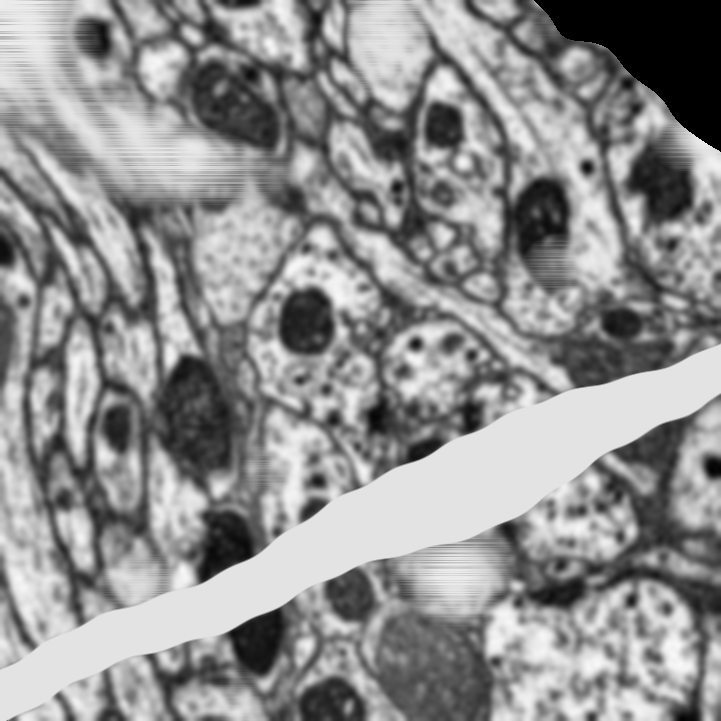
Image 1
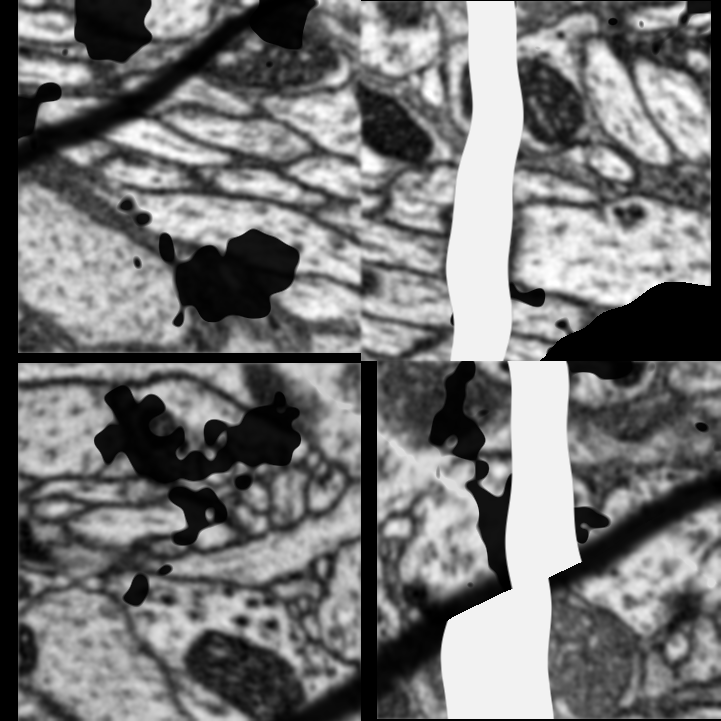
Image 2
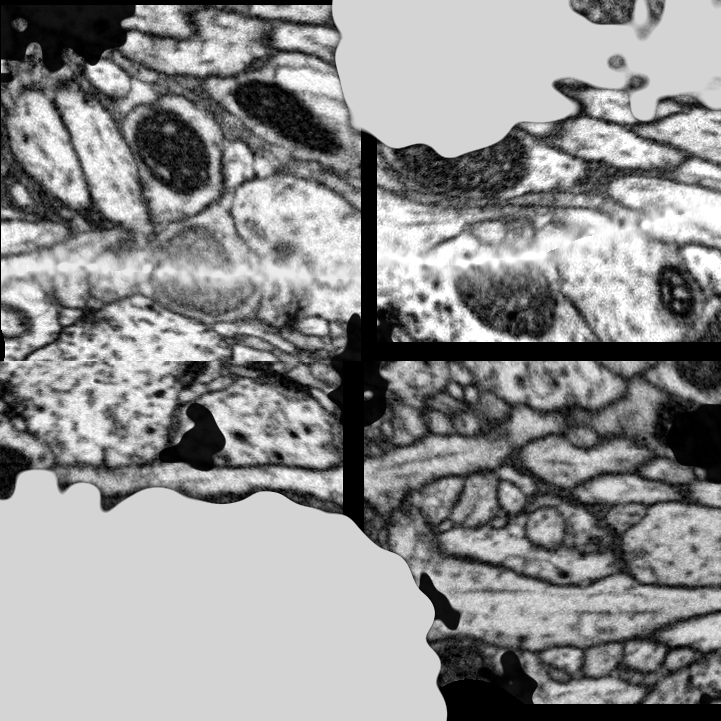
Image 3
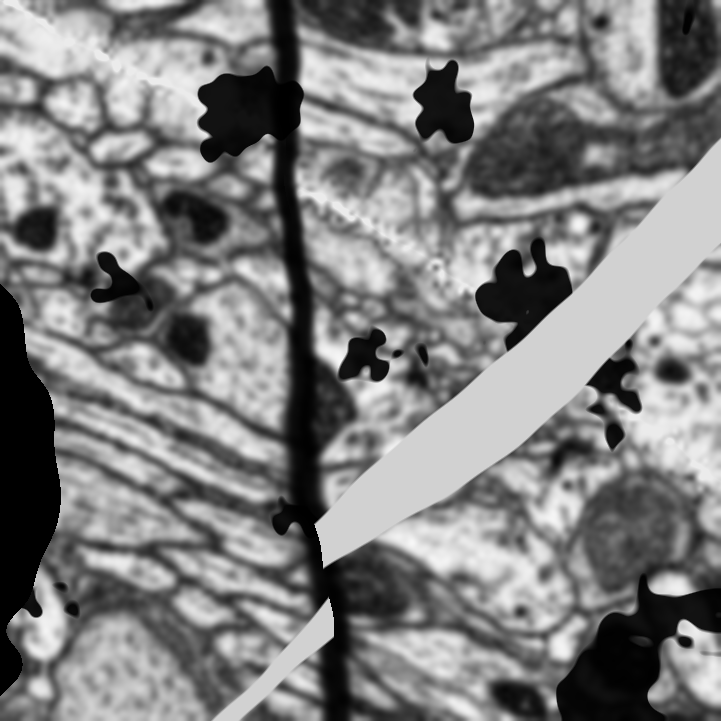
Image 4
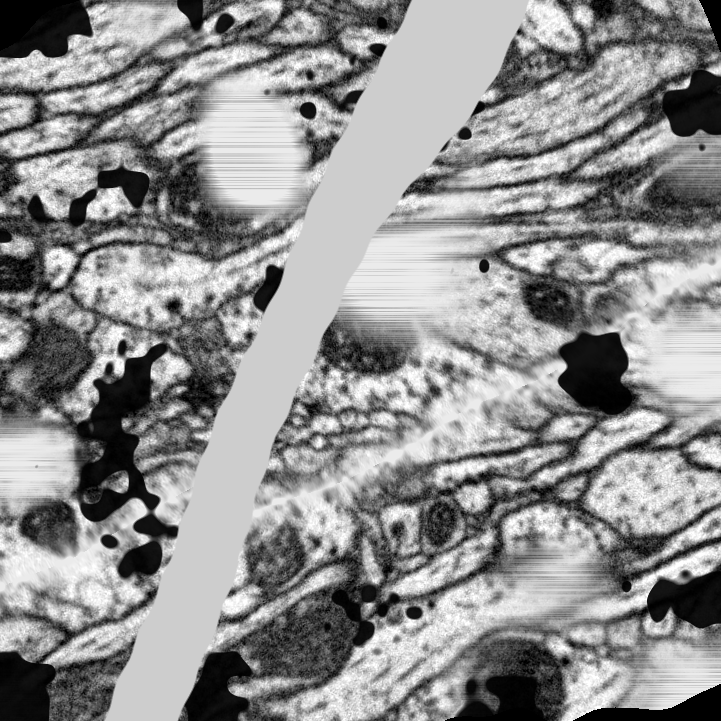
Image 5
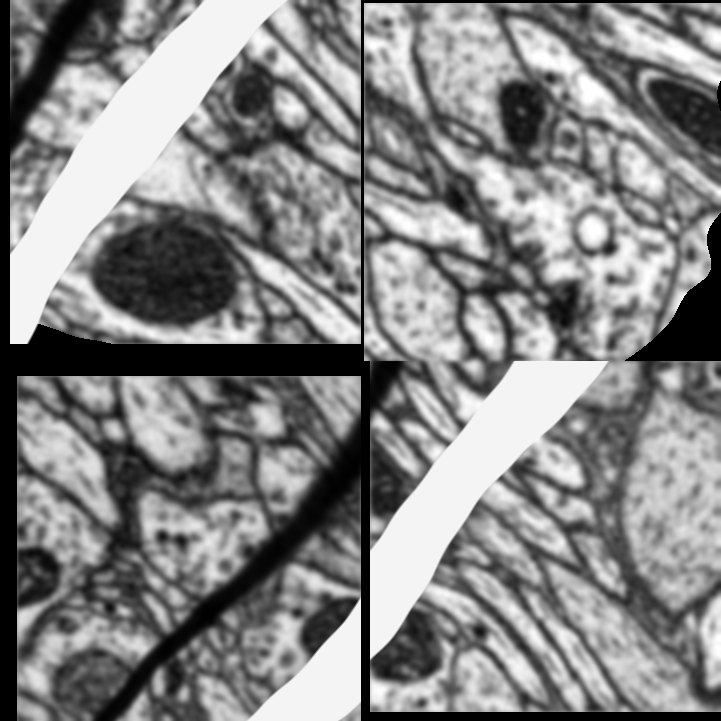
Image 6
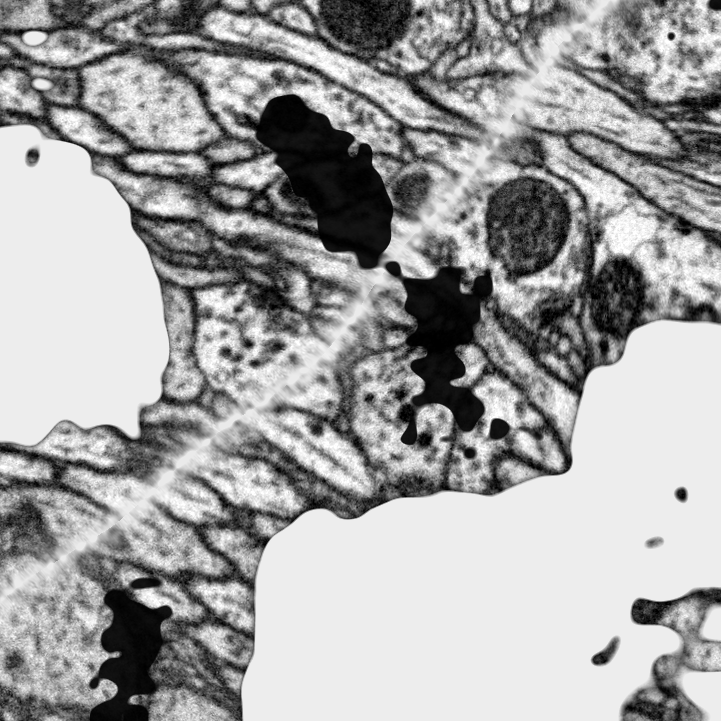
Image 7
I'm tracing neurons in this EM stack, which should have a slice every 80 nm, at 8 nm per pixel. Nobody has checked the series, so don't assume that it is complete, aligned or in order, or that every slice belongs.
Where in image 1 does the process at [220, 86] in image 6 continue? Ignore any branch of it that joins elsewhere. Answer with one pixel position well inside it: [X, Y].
[484, 286]

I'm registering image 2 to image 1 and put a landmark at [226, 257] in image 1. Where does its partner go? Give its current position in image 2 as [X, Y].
[86, 690]

